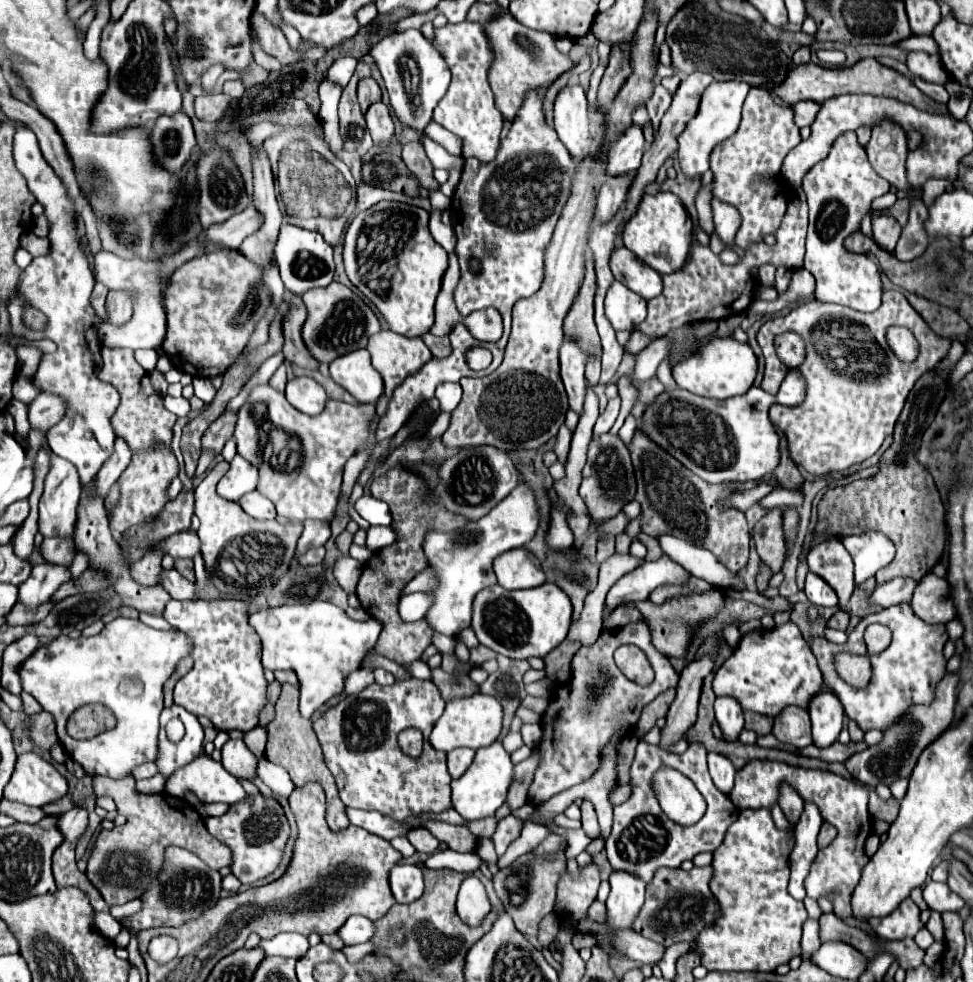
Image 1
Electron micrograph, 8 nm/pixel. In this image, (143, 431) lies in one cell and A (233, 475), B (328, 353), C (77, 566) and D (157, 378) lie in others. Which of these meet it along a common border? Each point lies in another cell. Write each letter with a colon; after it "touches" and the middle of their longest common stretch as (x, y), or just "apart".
A: apart
B: apart
C: apart
D: touches (152, 385)

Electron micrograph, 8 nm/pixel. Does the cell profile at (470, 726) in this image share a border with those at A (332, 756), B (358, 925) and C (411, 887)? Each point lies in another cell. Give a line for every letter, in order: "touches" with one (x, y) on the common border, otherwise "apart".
A: touches (439, 717)
B: apart
C: apart

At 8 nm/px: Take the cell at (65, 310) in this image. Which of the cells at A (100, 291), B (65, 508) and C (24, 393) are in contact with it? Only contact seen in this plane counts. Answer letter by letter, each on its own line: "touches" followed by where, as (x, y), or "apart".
A: touches (91, 303)
B: touches (71, 464)
C: touches (36, 384)

